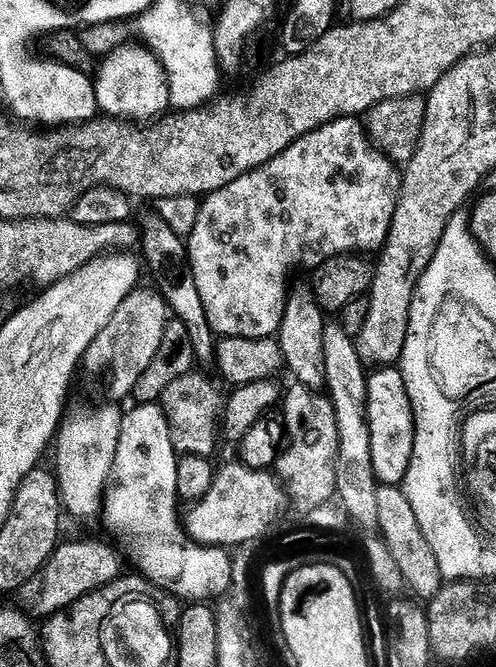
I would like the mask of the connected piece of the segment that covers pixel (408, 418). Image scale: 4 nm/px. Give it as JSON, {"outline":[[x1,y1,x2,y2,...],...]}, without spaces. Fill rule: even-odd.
{"outline":[[384,366,368,376,368,407,366,409,370,446,372,447,372,469,377,481,384,486,400,486,412,461,416,441,416,419,412,403,404,385,404,373,392,366]]}

